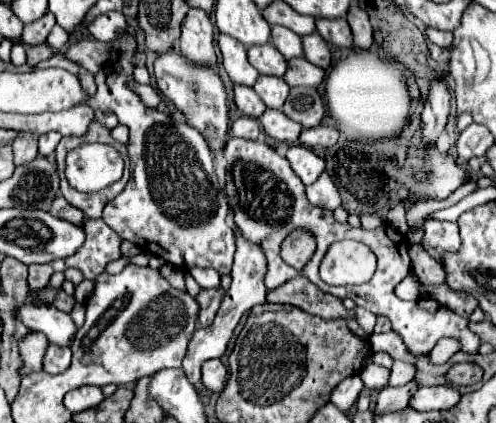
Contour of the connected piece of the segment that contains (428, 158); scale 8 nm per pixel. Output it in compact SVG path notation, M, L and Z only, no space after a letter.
M413 145L407 151L407 161L401 169L393 167L393 163L387 163L387 175L405 185L407 189L415 191L415 195L419 199L445 199L447 195L451 195L459 185L463 185L467 181L467 173L455 163L455 159L447 153L441 153L435 145L431 149L421 149L421 145Z

